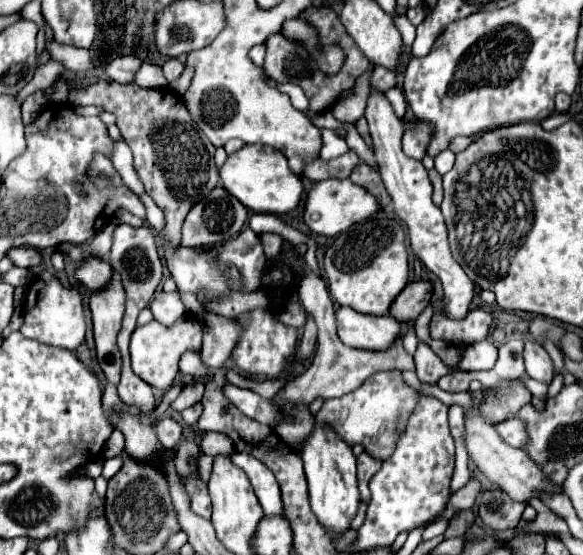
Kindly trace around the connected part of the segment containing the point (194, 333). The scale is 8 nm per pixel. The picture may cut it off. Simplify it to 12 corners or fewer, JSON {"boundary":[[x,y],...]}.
{"boundary":[[184,313],[170,327],[132,333],[134,373],[168,391],[180,357],[202,347],[202,323]]}

